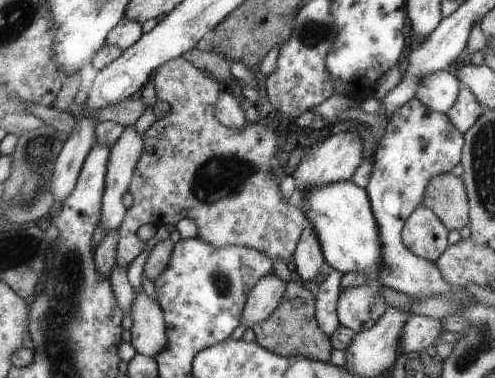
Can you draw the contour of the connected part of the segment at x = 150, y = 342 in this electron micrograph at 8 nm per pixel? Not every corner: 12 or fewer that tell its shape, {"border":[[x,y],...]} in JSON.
{"border":[[135,294],[130,343],[154,359],[167,343],[161,303]]}

